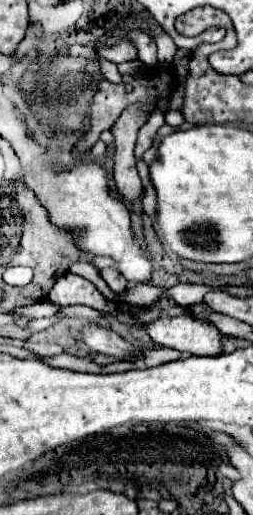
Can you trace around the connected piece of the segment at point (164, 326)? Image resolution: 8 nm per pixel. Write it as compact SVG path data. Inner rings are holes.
M192 316L184 318L158 318L146 324L148 336L166 348L174 348L194 356L216 356L222 348L222 334L206 320Z

